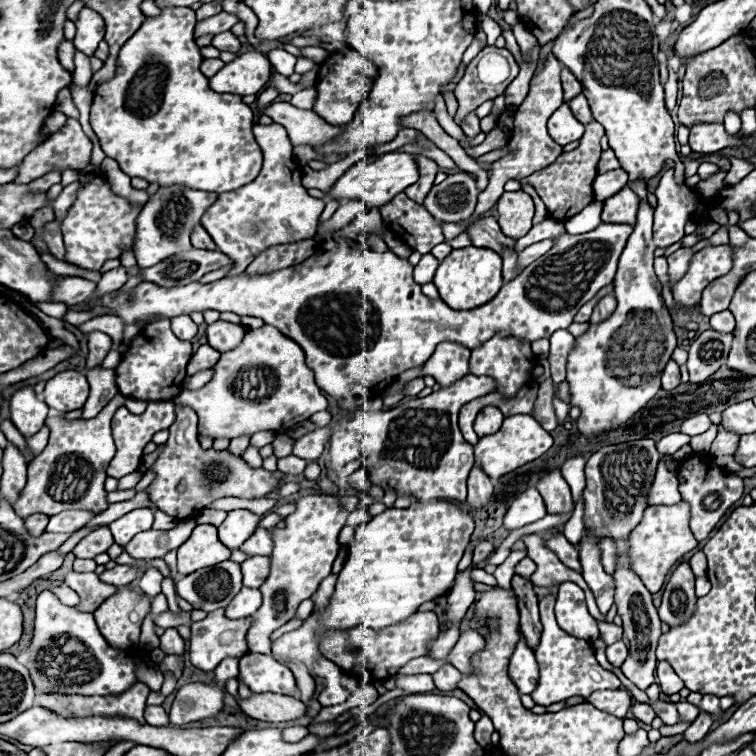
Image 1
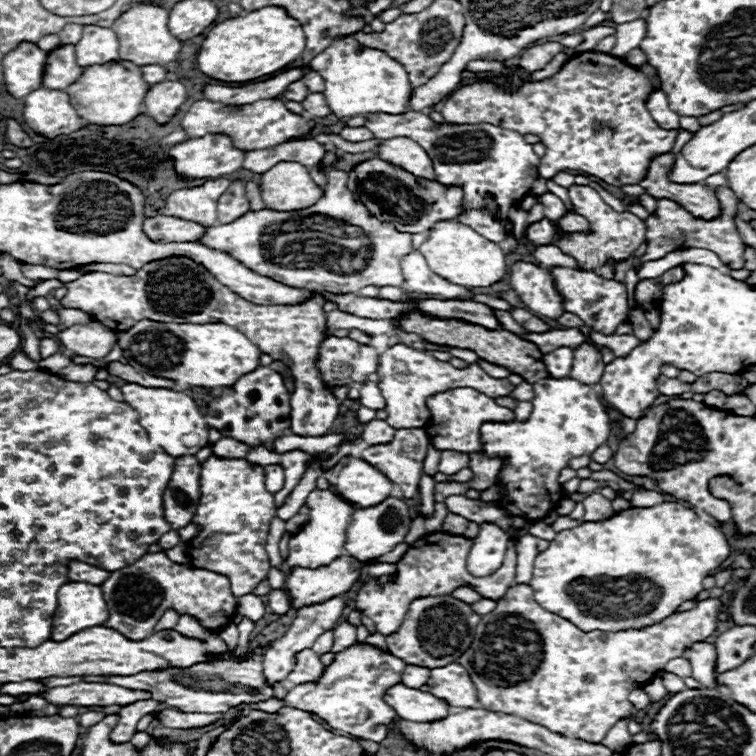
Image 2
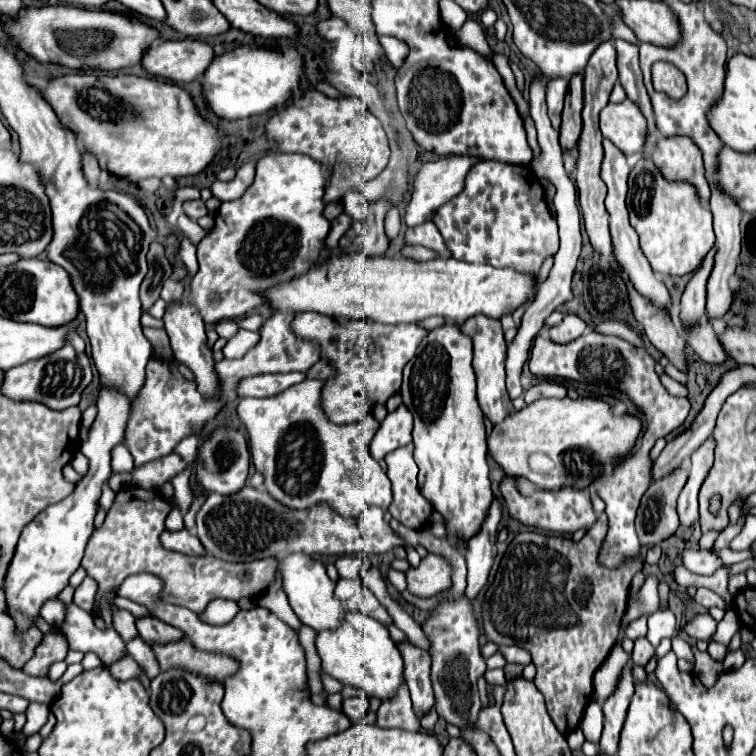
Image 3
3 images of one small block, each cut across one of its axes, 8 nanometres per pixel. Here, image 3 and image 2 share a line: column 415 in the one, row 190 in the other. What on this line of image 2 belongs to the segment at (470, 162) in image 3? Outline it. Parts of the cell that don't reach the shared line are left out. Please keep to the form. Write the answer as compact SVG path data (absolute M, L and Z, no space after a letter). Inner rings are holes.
M216 178L206 180L200 186L180 188L168 196L164 214L196 222L202 228L212 228L218 224L218 198L226 192L228 186L230 182L226 178Z

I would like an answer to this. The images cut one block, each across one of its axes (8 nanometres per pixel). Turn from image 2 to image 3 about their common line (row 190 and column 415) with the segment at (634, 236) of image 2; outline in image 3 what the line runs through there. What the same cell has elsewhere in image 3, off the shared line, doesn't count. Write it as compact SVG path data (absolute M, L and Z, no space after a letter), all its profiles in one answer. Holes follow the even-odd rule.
M428 554L418 568L406 570L406 584L408 584L406 590L412 592L414 596L430 598L452 584L450 574L452 570L444 558Z

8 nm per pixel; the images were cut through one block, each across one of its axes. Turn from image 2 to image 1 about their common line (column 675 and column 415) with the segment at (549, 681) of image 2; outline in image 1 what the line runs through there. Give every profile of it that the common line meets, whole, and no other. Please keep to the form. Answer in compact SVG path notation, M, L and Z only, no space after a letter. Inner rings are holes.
M416 612L408 620L394 624L390 628L384 628L380 632L374 632L372 628L352 628L344 632L326 632L320 642L320 650L328 660L332 660L342 670L356 675L367 670L368 674L376 680L384 680L388 676L394 676L406 662L426 656L430 642L438 636L438 620L434 612Z

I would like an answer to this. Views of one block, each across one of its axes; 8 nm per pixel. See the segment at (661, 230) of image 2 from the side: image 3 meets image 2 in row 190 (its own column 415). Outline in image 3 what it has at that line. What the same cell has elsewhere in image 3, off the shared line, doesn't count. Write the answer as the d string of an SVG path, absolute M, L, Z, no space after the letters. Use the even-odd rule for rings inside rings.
M400 686L400 694L396 694L396 698L392 698L392 702L382 702L378 712L378 726L380 728L406 728L412 732L420 730L420 720L416 718L414 710L412 710L412 702L410 702L410 694L408 694L408 686Z

